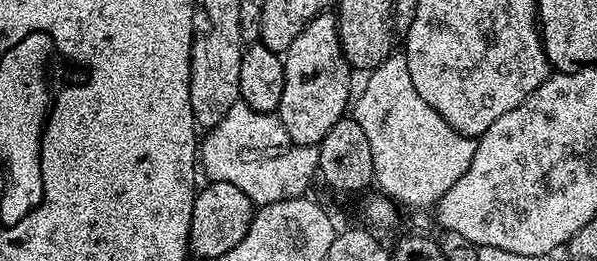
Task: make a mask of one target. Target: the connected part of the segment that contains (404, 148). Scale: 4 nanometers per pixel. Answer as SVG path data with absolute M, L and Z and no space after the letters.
M393 54L385 61L381 63L378 67L375 67L369 73L369 78L364 86L364 90L361 92L359 98L355 99L352 106L352 116L360 128L364 131L364 136L368 139L369 147L372 148L372 158L373 158L373 170L375 176L375 183L377 187L386 194L387 197L392 198L397 203L402 203L408 206L414 206L416 208L424 208L426 206L433 207L437 205L437 202L444 196L444 192L448 192L448 188L452 188L452 184L456 184L456 180L460 180L460 176L464 176L468 172L468 166L472 164L472 156L474 155L474 148L476 145L475 139L468 138L466 135L461 134L459 130L454 130L451 126L446 123L444 116L440 116L440 112L436 112L434 108L420 96L420 92L416 90L416 86L412 81L412 74L408 71L408 64L405 55Z

